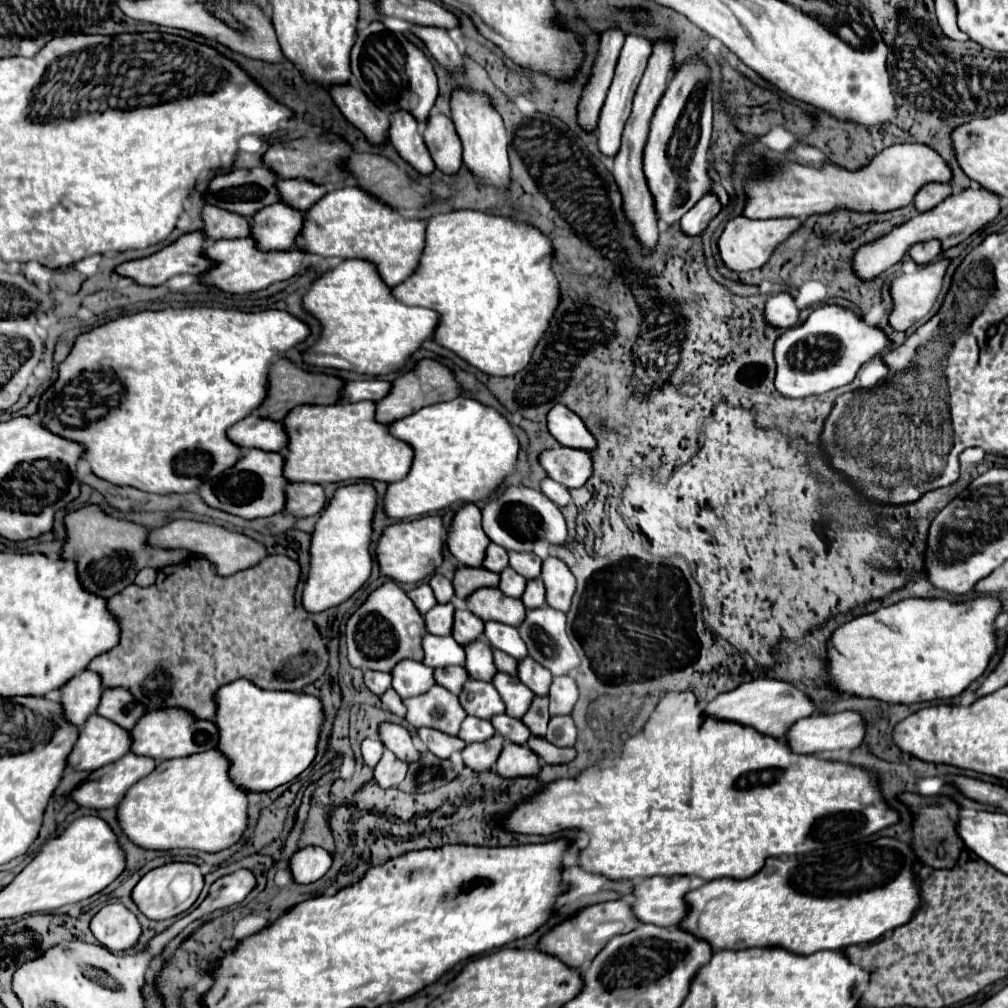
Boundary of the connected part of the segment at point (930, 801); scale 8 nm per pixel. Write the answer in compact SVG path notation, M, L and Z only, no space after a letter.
M900 794L900 800L912 808L916 814L914 820L914 852L930 868L954 868L960 852L964 850L962 838L956 832L960 820L960 806L948 796L918 796L918 794Z

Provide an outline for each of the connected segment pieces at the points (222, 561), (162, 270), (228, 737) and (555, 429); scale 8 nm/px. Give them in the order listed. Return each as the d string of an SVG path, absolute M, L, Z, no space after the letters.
M174 520L174 522L168 522L162 528L156 528L150 534L148 542L152 546L158 546L158 548L186 548L192 554L204 556L204 558L208 558L210 562L216 564L220 576L230 576L232 572L252 568L254 564L262 562L268 556L268 550L266 550L266 546L262 542L258 542L258 540L246 536L246 534L222 528L218 524L208 524L208 522L198 522L198 520Z
M202 230L184 234L176 242L172 242L170 246L154 252L152 256L146 256L146 258L140 258L140 260L130 260L130 262L120 264L116 268L116 272L122 274L122 276L132 278L132 280L136 280L138 284L144 284L144 286L160 286L160 284L164 284L166 280L170 280L176 274L196 274L196 276L202 276L210 268L216 266L216 262L210 260L204 254L204 242L206 242L206 236L204 236Z
M236 680L232 684L226 684L216 692L218 702L218 714L216 724L220 728L220 744L218 748L230 756L230 776L244 786L246 790L274 790L290 780L294 780L298 774L302 774L318 752L320 742L320 730L324 724L324 710L320 698L304 692L274 692L264 690L252 684L252 680Z
M556 404L548 412L548 430L562 444L580 450L594 450L598 446L596 438L590 434L586 424L564 404Z

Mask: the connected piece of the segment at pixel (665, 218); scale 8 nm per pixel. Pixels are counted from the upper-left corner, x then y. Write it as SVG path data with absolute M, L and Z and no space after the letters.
M694 54L688 60L682 62L682 66L674 72L656 112L650 124L650 136L646 142L646 150L644 150L644 172L646 172L646 180L650 184L650 192L654 196L656 202L656 212L658 212L658 220L660 224L672 226L674 222L678 222L704 194L708 194L710 190L718 194L722 206L728 206L730 196L726 194L726 190L722 188L720 182L710 180L708 176L708 150L710 150L710 142L712 142L712 82L710 82L710 68L706 66L706 62Z

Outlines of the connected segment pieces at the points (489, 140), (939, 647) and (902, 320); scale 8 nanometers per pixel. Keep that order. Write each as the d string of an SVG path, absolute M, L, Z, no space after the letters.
M454 90L452 98L450 98L450 110L452 110L452 120L456 126L456 132L462 140L464 146L464 154L462 160L466 162L466 166L470 168L470 172L482 182L482 184L494 184L496 188L506 188L508 186L508 136L506 136L506 128L502 122L502 116L498 114L498 110L494 108L492 100L488 94L484 92L476 92L476 90Z
M996 592L964 602L950 602L946 598L900 600L872 614L858 616L836 628L832 634L832 640L828 644L830 682L842 694L858 694L866 698L874 696L894 704L954 698L986 672L992 656L998 652L996 618L998 614L1002 614L1002 610L1004 594Z
M948 258L920 266L914 274L900 274L892 282L892 300L894 308L890 314L890 324L896 330L908 330L914 322L930 312L938 294L942 290L946 268L950 266Z

